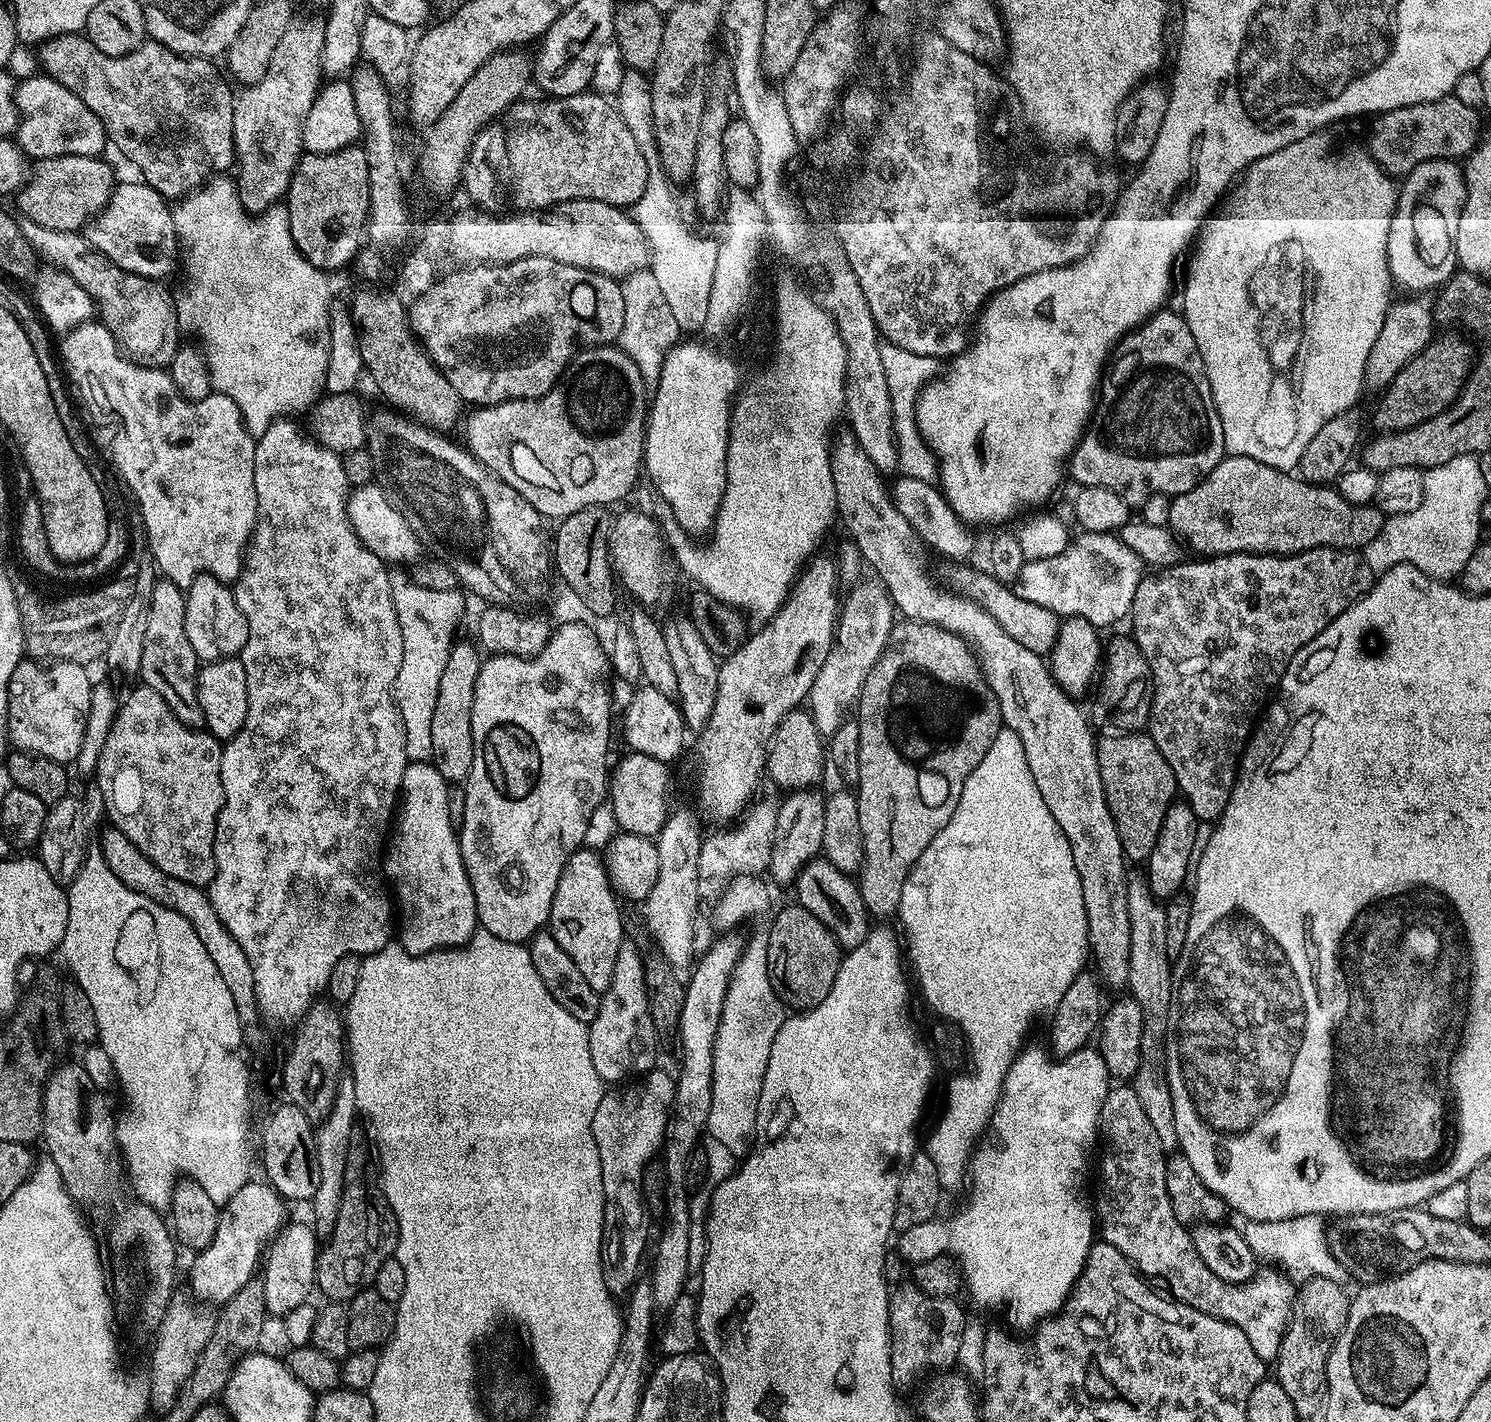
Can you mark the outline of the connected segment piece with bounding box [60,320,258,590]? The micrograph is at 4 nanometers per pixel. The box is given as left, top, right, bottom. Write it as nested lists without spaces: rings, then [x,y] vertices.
[[[91,320],[72,328],[71,331],[63,335],[62,354],[60,353],[63,367],[66,369],[69,381],[74,382],[79,392],[82,394],[93,418],[100,424],[105,420],[112,426],[116,426],[112,436],[112,458],[122,479],[128,483],[130,491],[136,495],[135,507],[140,512],[145,522],[145,532],[148,535],[147,551],[151,553],[159,575],[163,579],[174,582],[182,589],[187,589],[194,582],[194,578],[201,574],[216,576],[225,582],[239,581],[242,575],[242,561],[246,556],[246,549],[254,535],[256,526],[256,487],[254,478],[258,461],[256,458],[256,440],[244,424],[240,416],[238,406],[230,398],[226,398],[222,393],[213,391],[212,395],[205,400],[191,401],[185,399],[176,383],[172,381],[171,375],[163,368],[148,367],[147,364],[136,363],[127,355],[120,356],[122,351],[115,333],[98,320]]]

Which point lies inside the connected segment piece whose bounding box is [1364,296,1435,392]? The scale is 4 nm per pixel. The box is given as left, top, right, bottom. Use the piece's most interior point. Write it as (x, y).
(1407, 329)

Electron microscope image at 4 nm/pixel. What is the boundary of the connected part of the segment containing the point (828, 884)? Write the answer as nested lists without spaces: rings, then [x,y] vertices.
[[[817,858],[805,865],[797,876],[794,889],[798,892],[797,903],[808,909],[832,934],[841,951],[857,949],[868,937],[872,929],[872,918],[859,885],[847,873],[838,870],[832,863]]]

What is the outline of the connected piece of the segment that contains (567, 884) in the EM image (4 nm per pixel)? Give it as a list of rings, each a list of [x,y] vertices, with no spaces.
[[[588,846],[577,848],[560,869],[560,881],[554,890],[548,924],[558,946],[570,954],[570,962],[578,966],[590,990],[598,994],[610,986],[614,966],[618,962],[618,950],[626,943],[624,920],[616,903],[618,897],[608,883],[608,872],[604,869],[601,853],[591,852]]]

